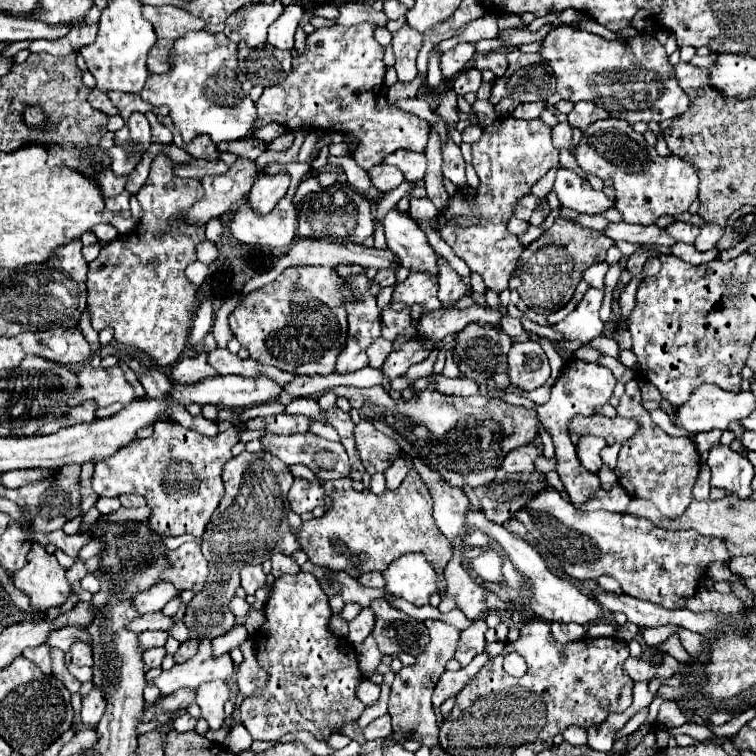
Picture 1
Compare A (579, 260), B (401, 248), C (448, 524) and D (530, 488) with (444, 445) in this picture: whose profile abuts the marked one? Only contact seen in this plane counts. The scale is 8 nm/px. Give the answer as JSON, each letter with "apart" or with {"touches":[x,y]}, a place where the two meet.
{"A":"apart","B":"apart","C":{"touches":[436,471]},"D":{"touches":[488,480]}}

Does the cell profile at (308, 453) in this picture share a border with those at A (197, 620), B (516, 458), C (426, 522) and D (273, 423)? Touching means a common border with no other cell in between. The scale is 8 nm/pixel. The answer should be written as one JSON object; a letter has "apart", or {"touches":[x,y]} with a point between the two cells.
{"A":{"touches":[281,461]},"B":"apart","C":{"touches":[335,479]},"D":{"touches":[287,434]}}

